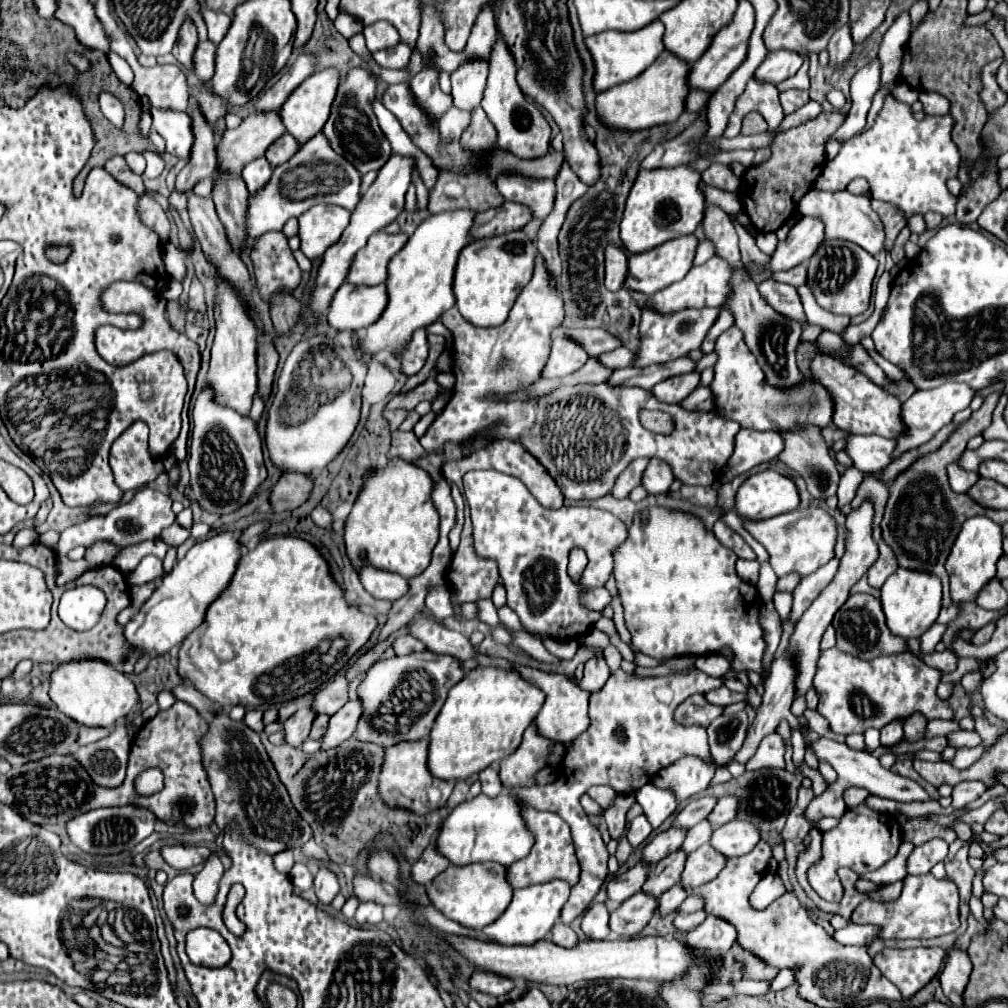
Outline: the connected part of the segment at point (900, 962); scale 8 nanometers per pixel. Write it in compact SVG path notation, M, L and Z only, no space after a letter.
M884 947L872 961L882 975L892 981L904 997L916 995L944 963L946 951L940 947L892 949Z

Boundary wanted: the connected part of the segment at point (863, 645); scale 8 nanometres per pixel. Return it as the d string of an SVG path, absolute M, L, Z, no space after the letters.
M854 593L848 597L848 601L838 609L838 613L834 615L832 621L834 629L836 629L836 647L844 653L856 655L860 659L876 659L880 655L898 655L908 651L908 643L902 637L896 637L890 633L886 619L884 619L884 611L882 611L882 603L880 599L876 599L874 595L868 593Z

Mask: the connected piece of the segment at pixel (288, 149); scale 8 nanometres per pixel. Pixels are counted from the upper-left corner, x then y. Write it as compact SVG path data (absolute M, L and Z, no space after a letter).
M284 133L280 139L276 139L276 141L268 147L266 159L268 159L268 163L270 163L272 167L278 167L278 165L282 165L284 161L288 161L296 151L298 151L298 143L294 141L292 135Z

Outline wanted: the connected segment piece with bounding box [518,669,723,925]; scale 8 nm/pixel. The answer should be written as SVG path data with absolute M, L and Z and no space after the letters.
M622 669L614 671L608 683L592 693L590 697L590 727L576 741L572 751L566 753L560 777L542 787L520 789L520 797L532 807L542 811L558 813L572 829L572 839L576 847L576 857L580 861L582 873L576 887L572 887L570 899L560 913L562 923L572 923L582 915L596 893L600 891L604 879L608 877L608 849L602 841L600 831L590 824L582 805L580 795L592 785L612 785L616 793L634 793L644 783L648 783L662 767L672 765L684 755L698 755L710 759L708 741L704 727L684 727L674 721L674 709L680 701L697 693L723 685L722 679L714 679L698 669L666 675L666 677L634 677Z

